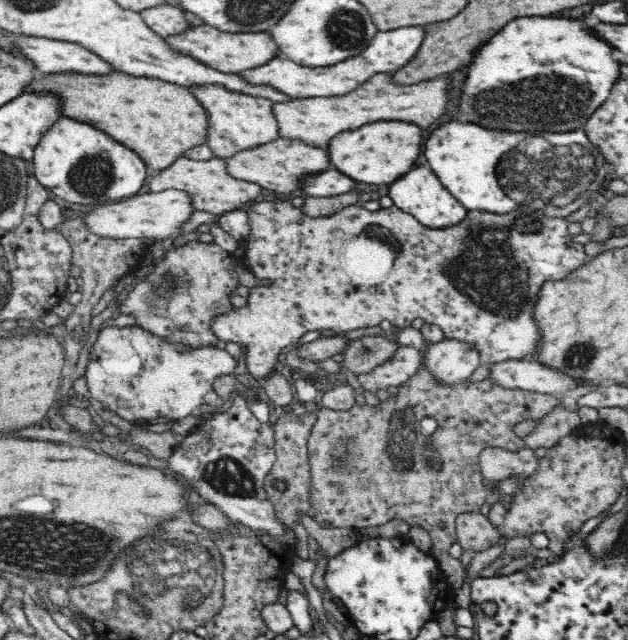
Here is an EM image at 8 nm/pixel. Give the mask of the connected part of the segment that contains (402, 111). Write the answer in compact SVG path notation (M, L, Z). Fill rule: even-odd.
M379 73L367 78L361 86L357 86L349 94L275 102L270 106L270 112L277 121L279 137L297 139L313 148L327 150L327 144L330 138L333 138L333 134L385 118L401 120L417 126L429 126L439 116L443 116L449 98L449 86L450 83L446 79L439 77L417 85L401 87L391 83L391 74Z

